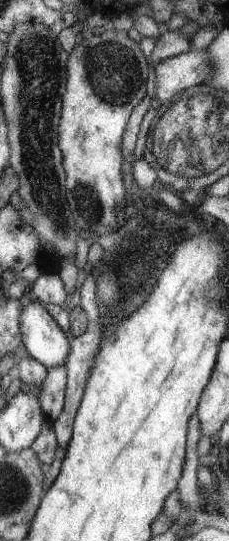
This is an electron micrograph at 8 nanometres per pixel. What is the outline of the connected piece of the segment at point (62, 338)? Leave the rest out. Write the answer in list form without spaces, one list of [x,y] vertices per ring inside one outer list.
[[[38,300],[26,302],[21,309],[21,343],[32,359],[46,369],[63,364],[69,339]]]

